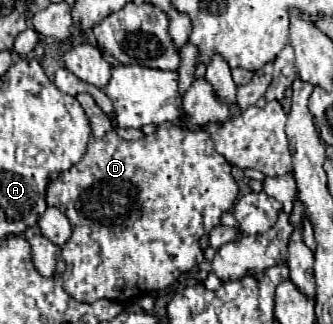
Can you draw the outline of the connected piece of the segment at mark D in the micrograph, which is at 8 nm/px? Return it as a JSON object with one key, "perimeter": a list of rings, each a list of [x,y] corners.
{"perimeter":[[[78,93],[76,99],[90,119],[92,137],[84,157],[50,181],[46,191],[46,203],[68,215],[72,225],[72,237],[62,245],[62,259],[66,261],[66,273],[62,275],[64,289],[82,303],[94,303],[98,299],[124,303],[142,293],[172,285],[182,273],[194,269],[198,259],[204,259],[200,237],[220,225],[222,213],[234,207],[238,185],[230,175],[232,167],[228,161],[220,157],[218,163],[214,155],[208,155],[208,147],[214,147],[208,133],[182,131],[172,123],[160,123],[152,135],[144,135],[138,141],[124,141],[114,133],[110,119],[90,93]]]}

